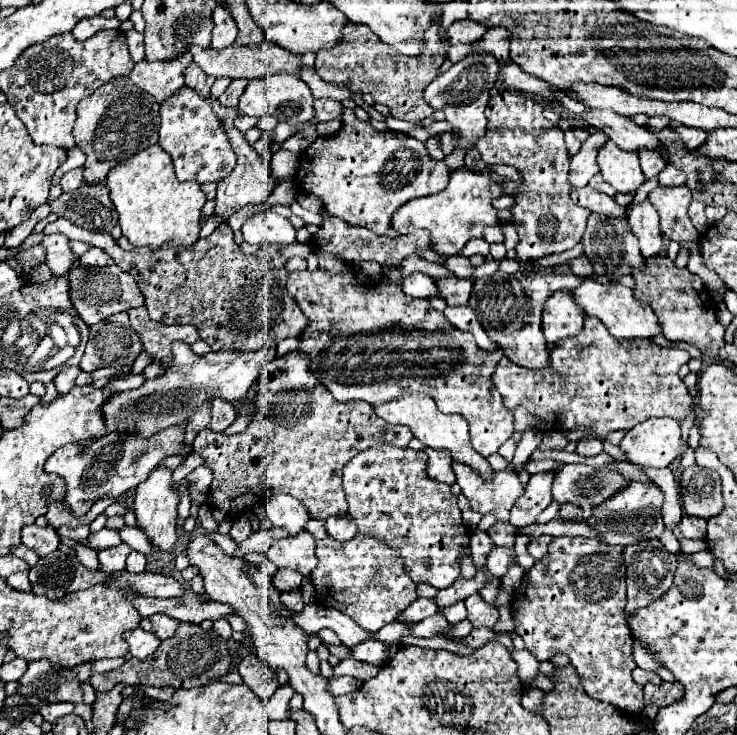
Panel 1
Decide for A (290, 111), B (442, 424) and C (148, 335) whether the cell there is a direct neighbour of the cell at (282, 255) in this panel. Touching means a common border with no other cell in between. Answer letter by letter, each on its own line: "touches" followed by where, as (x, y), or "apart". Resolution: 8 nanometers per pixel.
A: apart
B: apart
C: touches (171, 324)

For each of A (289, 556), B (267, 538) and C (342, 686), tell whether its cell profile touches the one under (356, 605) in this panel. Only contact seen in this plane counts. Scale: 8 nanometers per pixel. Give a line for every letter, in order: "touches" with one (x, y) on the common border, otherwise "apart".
A: touches (317, 558)
B: apart
C: apart

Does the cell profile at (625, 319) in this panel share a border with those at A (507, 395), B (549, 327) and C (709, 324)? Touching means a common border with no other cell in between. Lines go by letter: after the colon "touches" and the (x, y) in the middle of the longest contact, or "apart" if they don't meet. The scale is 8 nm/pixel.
A: touches (614, 335)
B: touches (576, 303)
C: touches (651, 309)

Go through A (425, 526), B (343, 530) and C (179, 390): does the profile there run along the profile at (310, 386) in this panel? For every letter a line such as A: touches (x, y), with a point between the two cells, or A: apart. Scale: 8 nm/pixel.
A: touches (355, 456)
B: touches (335, 515)
C: touches (263, 366)

